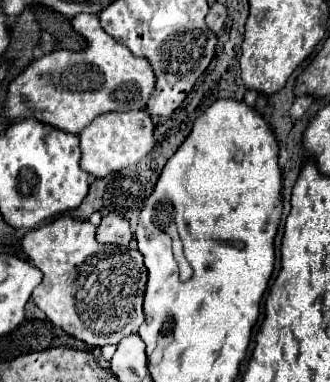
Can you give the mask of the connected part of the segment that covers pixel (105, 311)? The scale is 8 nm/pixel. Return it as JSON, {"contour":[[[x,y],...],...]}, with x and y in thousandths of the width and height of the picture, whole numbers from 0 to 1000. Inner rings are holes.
{"contour":[[[191,563],[155,584],[94,599],[64,636],[82,673],[106,688],[106,699],[130,709],[130,736],[100,757],[100,788],[161,851],[185,856],[197,872],[282,908],[312,908],[330,898],[348,903],[379,877],[415,872],[421,851],[433,846],[433,772],[445,741],[433,668],[415,652],[355,652],[342,641],[336,652],[312,647],[288,631],[288,589],[276,589],[270,579],[227,579],[209,563]]]}

